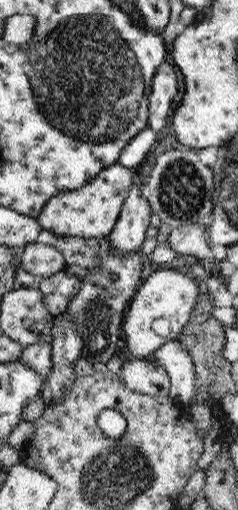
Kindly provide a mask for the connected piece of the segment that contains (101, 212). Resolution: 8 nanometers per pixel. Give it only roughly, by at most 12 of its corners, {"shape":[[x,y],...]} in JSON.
{"shape":[[111,165],[61,192],[39,221],[62,236],[110,236],[135,183]]}

